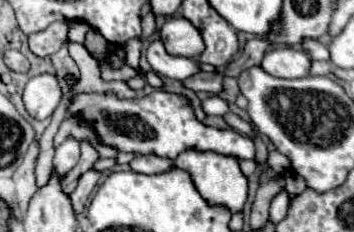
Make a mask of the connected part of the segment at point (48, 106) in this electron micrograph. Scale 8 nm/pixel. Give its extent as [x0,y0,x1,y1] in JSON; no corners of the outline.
[24,74,62,120]

